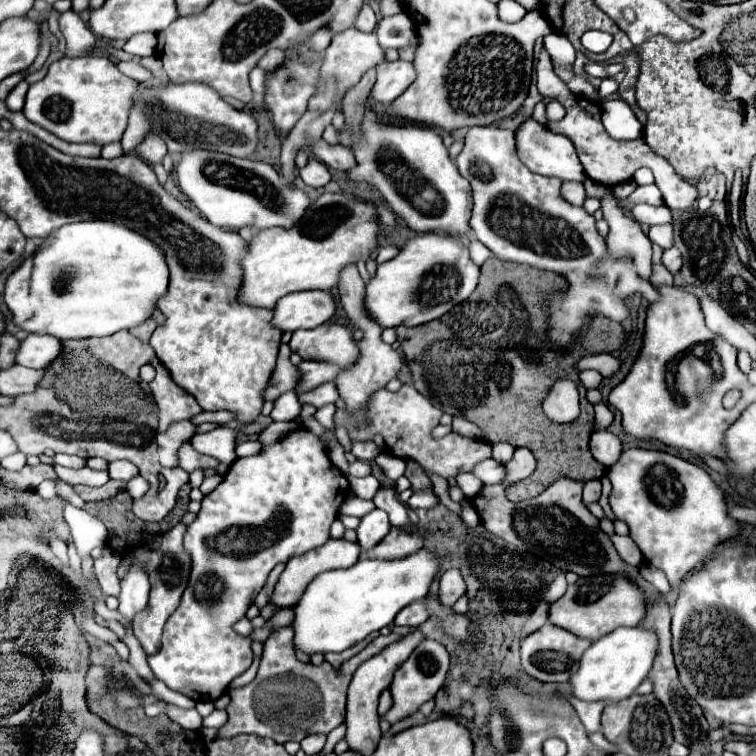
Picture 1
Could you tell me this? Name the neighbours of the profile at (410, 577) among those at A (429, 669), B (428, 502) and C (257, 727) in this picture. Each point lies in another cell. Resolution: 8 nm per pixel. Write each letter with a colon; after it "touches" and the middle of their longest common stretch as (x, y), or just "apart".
A: apart
B: apart
C: touches (292, 638)

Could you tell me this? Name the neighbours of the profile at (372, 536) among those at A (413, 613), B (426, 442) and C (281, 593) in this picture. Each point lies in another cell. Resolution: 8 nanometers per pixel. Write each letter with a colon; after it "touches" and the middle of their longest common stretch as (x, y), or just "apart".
A: apart
B: apart
C: touches (359, 545)

